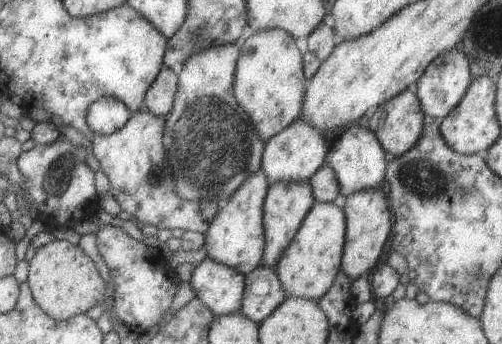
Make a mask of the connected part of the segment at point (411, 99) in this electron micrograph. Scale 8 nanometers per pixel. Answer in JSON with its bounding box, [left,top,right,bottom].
[368,88,423,157]

